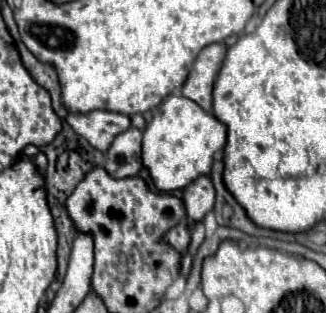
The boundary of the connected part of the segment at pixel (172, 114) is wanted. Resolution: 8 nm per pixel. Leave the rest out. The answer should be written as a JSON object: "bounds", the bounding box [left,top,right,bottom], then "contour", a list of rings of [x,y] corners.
{"bounds":[143,95,227,191],"contour":[[[167,95],[143,131],[143,165],[161,191],[183,189],[199,175],[209,175],[215,151],[223,149],[227,127],[213,113],[203,111],[195,101],[183,95]]]}

